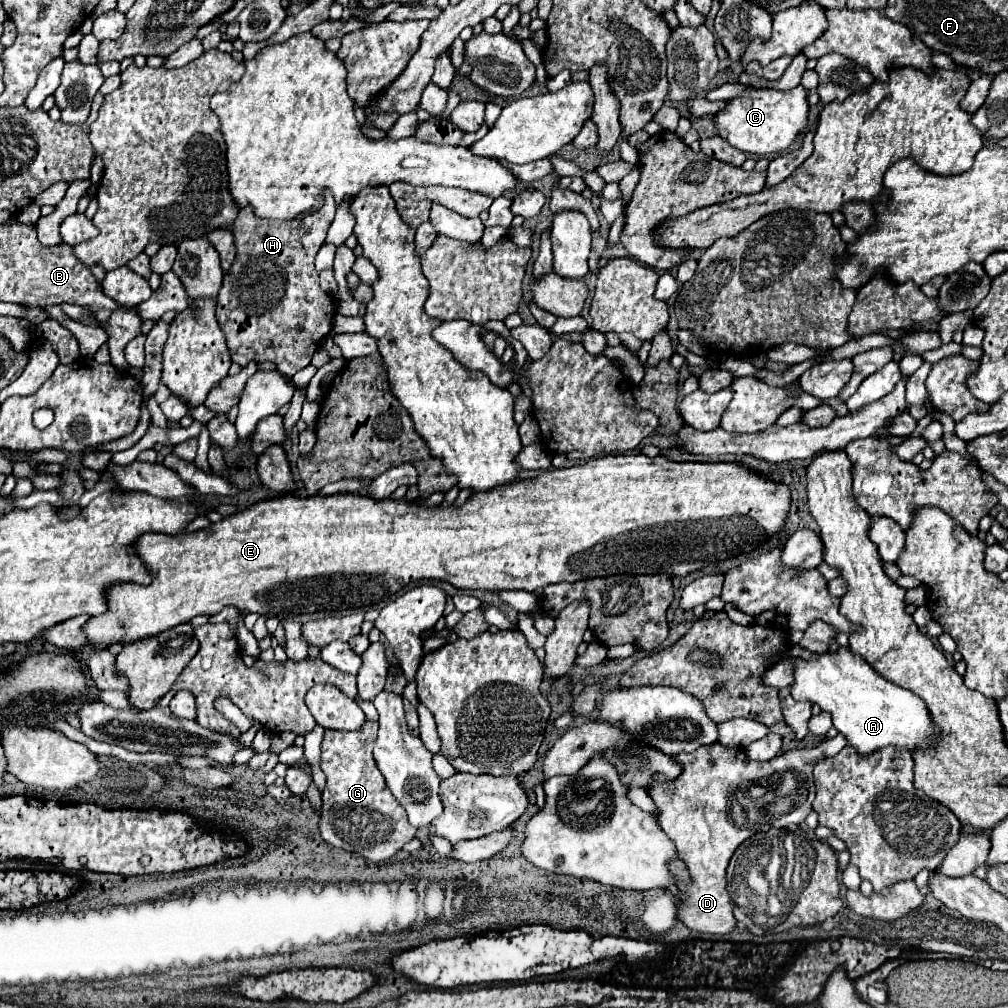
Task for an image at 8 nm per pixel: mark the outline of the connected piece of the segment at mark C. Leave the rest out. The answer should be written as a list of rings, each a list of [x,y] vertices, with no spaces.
[[[802,85],[790,91],[778,89],[756,89],[734,97],[728,101],[728,107],[714,117],[718,135],[726,139],[732,147],[750,155],[770,155],[784,153],[798,139],[798,135],[808,125],[808,89]]]

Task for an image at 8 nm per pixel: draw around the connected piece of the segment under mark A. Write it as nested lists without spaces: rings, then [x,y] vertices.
[[[842,647],[838,653],[824,653],[818,661],[800,659],[796,665],[796,681],[792,683],[792,697],[798,701],[810,701],[832,713],[834,727],[848,739],[860,755],[870,755],[884,747],[914,751],[930,751],[940,743],[942,731],[930,719],[926,703],[886,679],[882,679],[862,657]]]

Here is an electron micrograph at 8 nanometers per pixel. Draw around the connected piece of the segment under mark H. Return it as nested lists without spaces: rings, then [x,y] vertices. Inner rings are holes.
[[[328,189],[322,191],[324,205],[318,211],[308,211],[296,219],[260,219],[252,207],[242,207],[234,221],[234,245],[236,259],[224,275],[222,289],[218,293],[216,319],[226,335],[230,357],[234,363],[246,367],[250,361],[272,361],[286,377],[304,369],[322,339],[332,331],[332,319],[336,315],[334,299],[322,291],[314,259],[322,247],[328,227],[336,215],[336,201]]]

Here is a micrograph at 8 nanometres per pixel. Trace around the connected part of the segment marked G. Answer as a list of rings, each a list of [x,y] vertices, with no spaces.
[[[366,721],[358,731],[326,729],[322,739],[322,771],[326,775],[326,789],[322,793],[324,809],[320,819],[322,839],[328,845],[358,853],[370,863],[384,861],[412,841],[416,827],[408,823],[402,805],[390,795],[384,777],[374,761],[374,741],[378,723]]]

